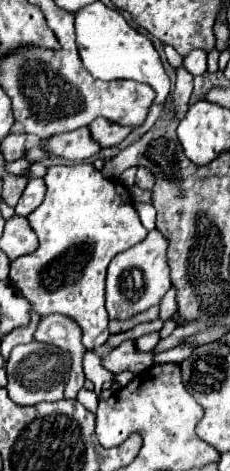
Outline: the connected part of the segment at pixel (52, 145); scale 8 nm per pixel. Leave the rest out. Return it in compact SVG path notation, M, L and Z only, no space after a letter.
M77 128L75 132L63 132L59 136L51 136L51 140L41 140L41 146L49 152L49 156L61 156L67 160L85 160L95 156L101 146L97 140L91 140L89 128Z

